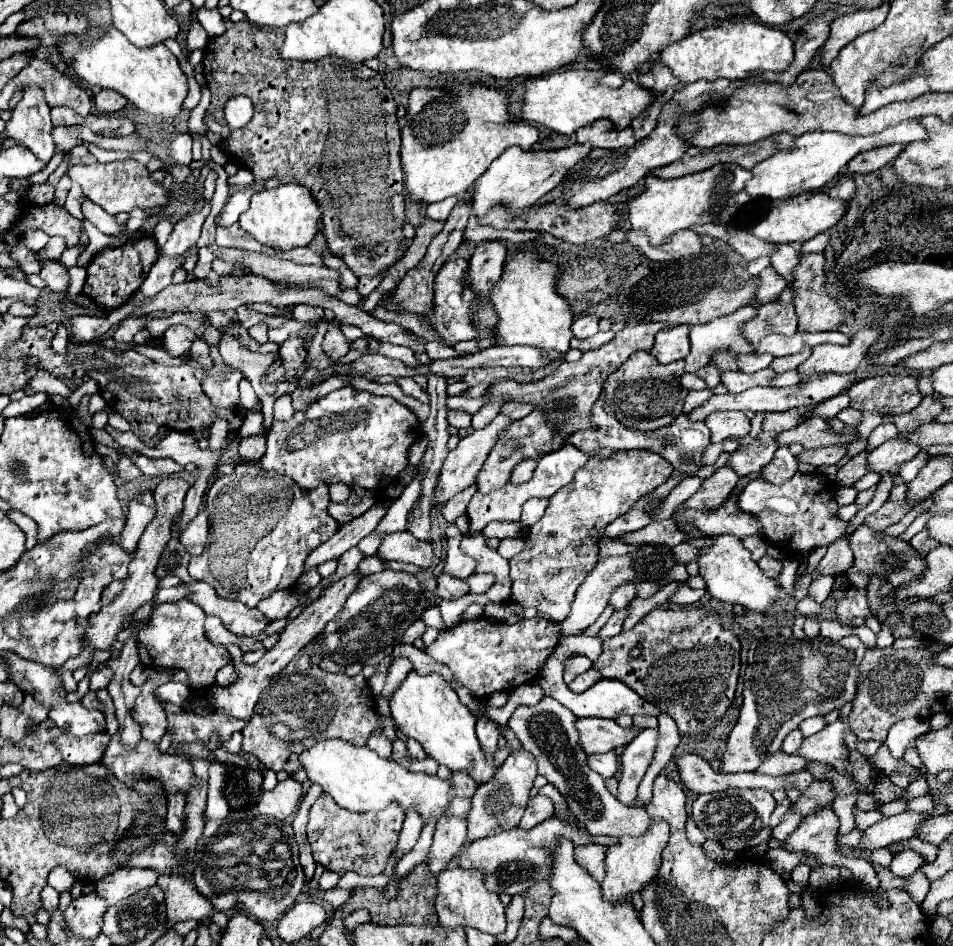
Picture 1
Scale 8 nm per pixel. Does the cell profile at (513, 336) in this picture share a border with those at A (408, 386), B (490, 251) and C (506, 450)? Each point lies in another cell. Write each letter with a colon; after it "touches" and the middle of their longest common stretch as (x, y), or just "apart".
A: apart
B: touches (496, 280)
C: apart

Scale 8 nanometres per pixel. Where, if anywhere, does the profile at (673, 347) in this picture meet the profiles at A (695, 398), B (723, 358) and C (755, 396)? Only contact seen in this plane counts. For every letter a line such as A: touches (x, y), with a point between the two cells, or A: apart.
A: apart
B: apart
C: apart

